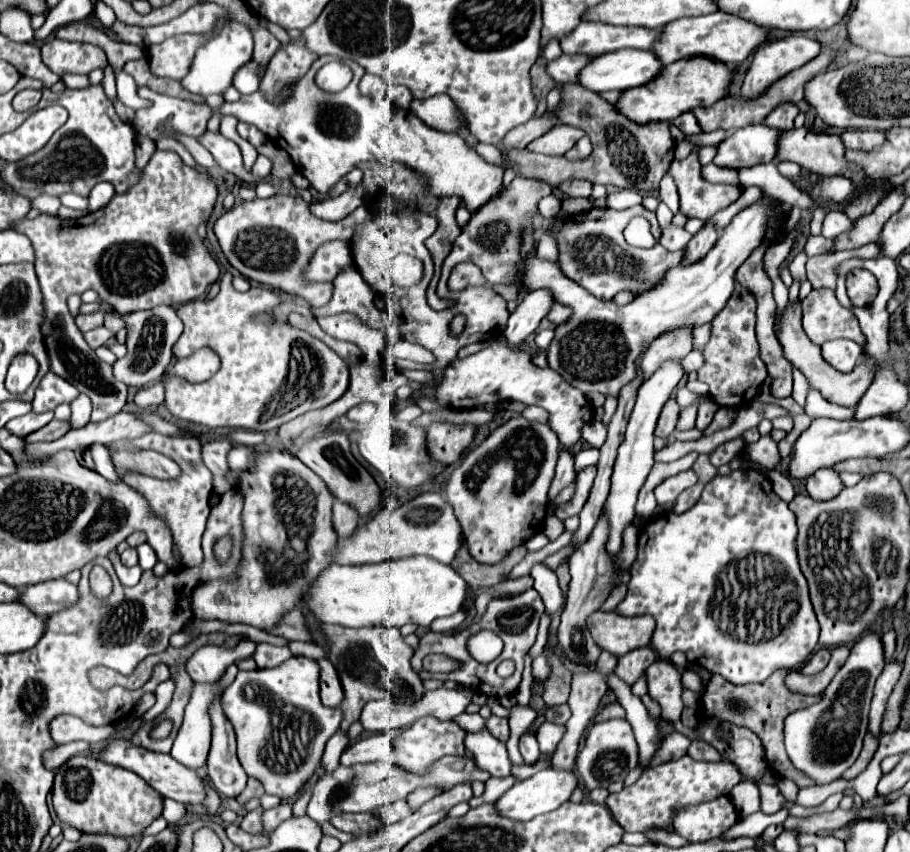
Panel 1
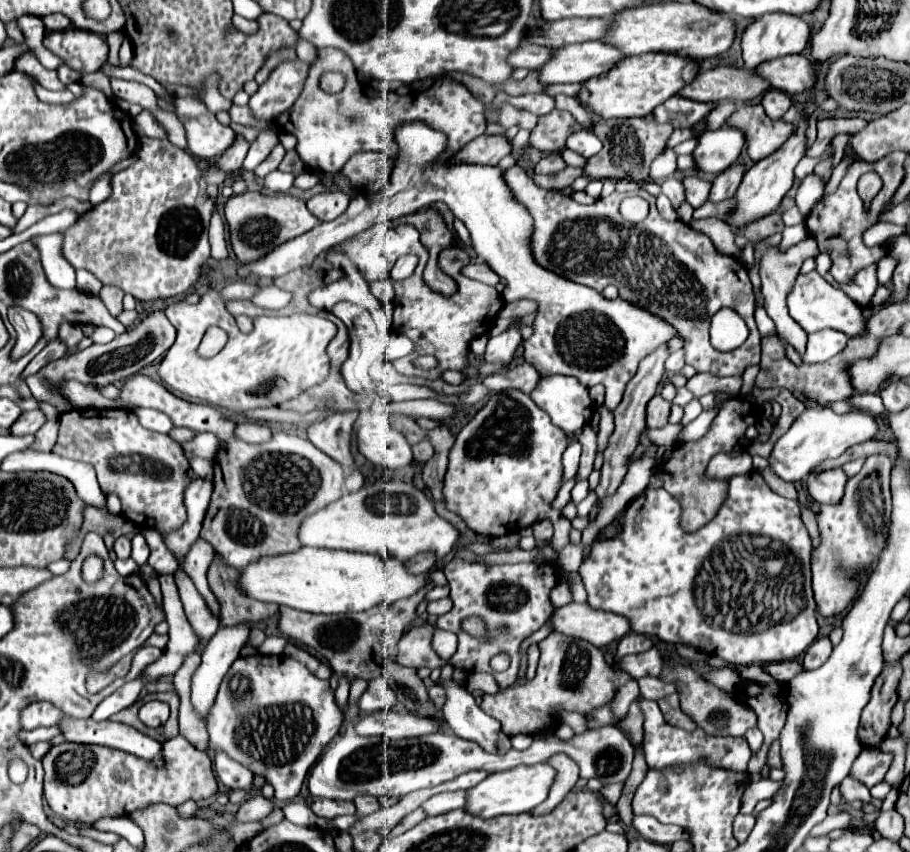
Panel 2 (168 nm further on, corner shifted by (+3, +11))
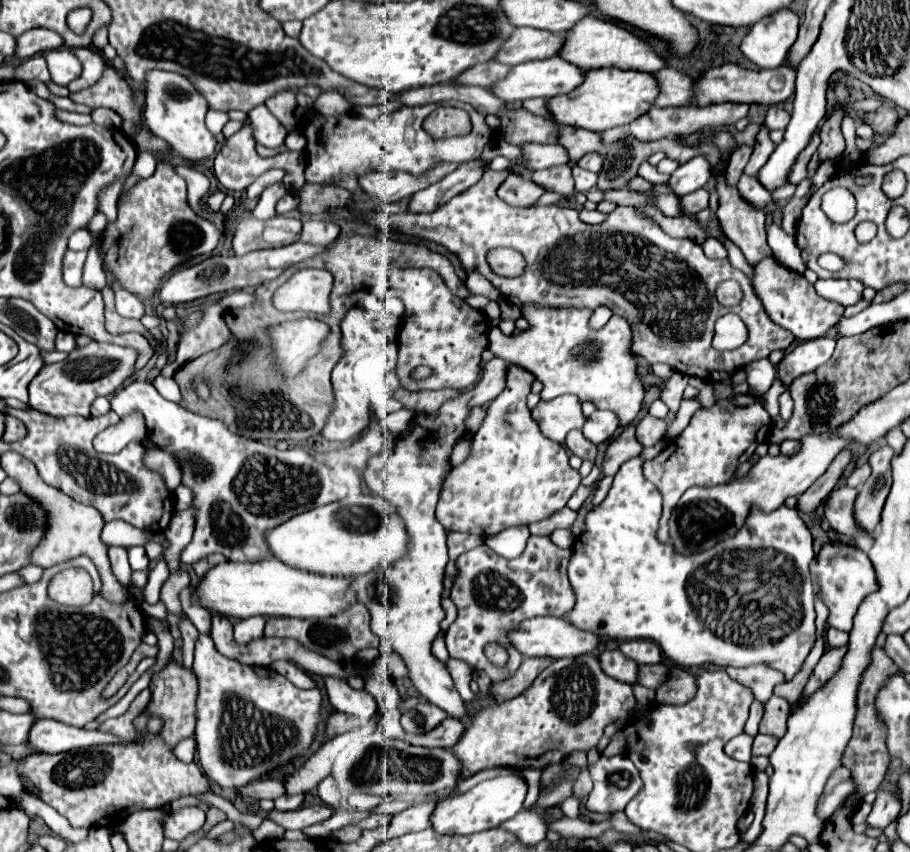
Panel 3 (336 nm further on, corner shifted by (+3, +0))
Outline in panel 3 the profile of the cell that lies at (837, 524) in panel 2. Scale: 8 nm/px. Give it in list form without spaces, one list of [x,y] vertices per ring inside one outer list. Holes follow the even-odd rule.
[[[886,444],[880,450],[876,450],[868,460],[872,466],[872,474],[866,480],[866,484],[860,488],[860,494],[854,506],[858,524],[868,532],[874,532],[876,524],[880,522],[880,512],[892,486],[892,468],[890,468],[892,456],[894,456],[894,450]]]

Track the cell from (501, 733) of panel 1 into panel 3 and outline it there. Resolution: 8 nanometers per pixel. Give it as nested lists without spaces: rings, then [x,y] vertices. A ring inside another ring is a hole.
[[[594,654],[574,656],[574,658],[560,658],[554,660],[538,678],[536,682],[522,692],[520,696],[504,702],[504,704],[490,704],[476,712],[470,718],[470,724],[456,746],[450,750],[458,756],[462,764],[460,780],[480,772],[484,768],[514,768],[514,770],[528,770],[528,768],[546,768],[546,764],[558,764],[570,756],[574,750],[590,750],[598,744],[604,734],[606,724],[628,718],[636,706],[636,698],[632,694],[632,686],[620,680],[606,676],[600,668],[600,662]]]

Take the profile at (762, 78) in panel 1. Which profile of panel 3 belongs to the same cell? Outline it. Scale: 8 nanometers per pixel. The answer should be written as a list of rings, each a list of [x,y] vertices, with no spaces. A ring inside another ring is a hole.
[[[792,8],[778,10],[752,26],[740,50],[760,68],[778,68],[798,37],[798,22],[800,18]]]

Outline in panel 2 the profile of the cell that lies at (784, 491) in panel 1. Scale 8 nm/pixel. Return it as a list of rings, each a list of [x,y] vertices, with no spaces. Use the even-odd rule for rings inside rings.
[[[800,503],[802,505],[802,521],[804,521],[804,525],[806,525],[806,529],[808,529],[808,533],[812,535],[812,539],[818,539],[816,535],[816,515],[814,515],[814,511],[812,509],[808,509],[804,503]]]

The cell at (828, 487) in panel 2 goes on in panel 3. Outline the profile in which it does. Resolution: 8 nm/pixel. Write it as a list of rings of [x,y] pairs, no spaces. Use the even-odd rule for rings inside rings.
[[[840,488],[840,490],[834,490],[826,502],[826,508],[824,508],[824,516],[826,520],[832,524],[832,528],[836,532],[840,532],[842,536],[845,536],[847,542],[855,544],[864,552],[868,552],[873,545],[873,539],[870,534],[860,528],[854,520],[854,502],[856,502],[856,496],[858,496],[858,490],[854,488]]]

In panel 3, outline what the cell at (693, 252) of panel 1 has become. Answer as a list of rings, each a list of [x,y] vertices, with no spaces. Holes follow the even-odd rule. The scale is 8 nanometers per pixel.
[[[746,144],[738,146],[738,148],[732,152],[730,162],[728,162],[728,168],[726,168],[726,182],[728,182],[730,186],[736,186],[736,184],[738,184],[738,178],[740,178],[744,166],[748,164],[750,154],[752,154],[752,146],[746,146]]]

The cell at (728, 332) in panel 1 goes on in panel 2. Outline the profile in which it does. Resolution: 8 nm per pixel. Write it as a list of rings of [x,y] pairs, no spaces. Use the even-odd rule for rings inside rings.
[[[518,165],[510,167],[504,173],[504,179],[508,187],[512,189],[512,193],[516,195],[516,199],[520,199],[534,217],[536,231],[532,237],[532,251],[534,251],[536,261],[542,267],[562,277],[568,277],[570,281],[588,285],[596,291],[604,291],[606,285],[616,285],[622,299],[636,303],[640,307],[646,307],[648,311],[670,321],[676,327],[678,335],[686,339],[686,345],[684,345],[686,363],[692,365],[698,373],[710,373],[714,377],[742,377],[742,373],[750,365],[760,365],[760,333],[754,323],[754,293],[752,293],[752,283],[748,279],[748,269],[740,265],[738,259],[722,255],[714,247],[710,237],[706,237],[704,233],[690,229],[690,225],[682,221],[676,221],[676,223],[664,221],[656,209],[656,197],[652,197],[646,191],[640,191],[640,197],[644,197],[650,203],[650,213],[642,223],[632,225],[624,221],[618,211],[618,205],[626,197],[626,193],[612,193],[608,197],[598,199],[592,205],[580,205],[572,201],[570,197],[566,197],[564,193],[534,185],[530,175],[526,175],[526,171]],[[724,307],[730,307],[736,313],[740,313],[740,317],[746,319],[746,325],[750,329],[750,335],[742,343],[742,347],[728,351],[728,353],[716,351],[708,339],[710,317]]]

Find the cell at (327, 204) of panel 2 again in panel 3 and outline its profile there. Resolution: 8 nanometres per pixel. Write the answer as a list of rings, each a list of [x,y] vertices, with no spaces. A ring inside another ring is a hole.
[[[306,220],[302,236],[300,236],[300,242],[314,244],[314,246],[328,246],[338,238],[338,234],[340,234],[340,228],[334,222]]]

